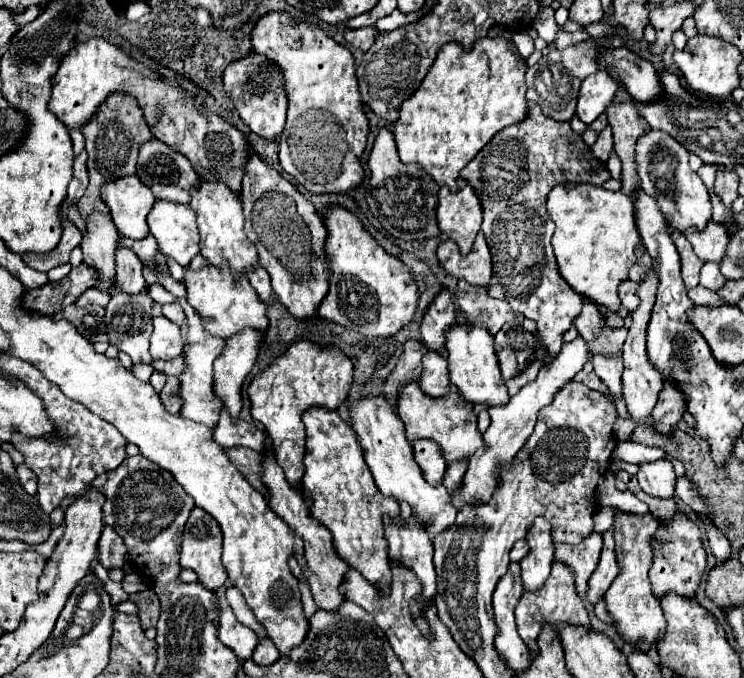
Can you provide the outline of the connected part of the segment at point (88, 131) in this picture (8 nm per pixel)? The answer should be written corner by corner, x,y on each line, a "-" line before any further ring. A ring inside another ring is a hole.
111,94
103,106
97,110
95,118
85,124
81,128
85,140
87,140
87,170
89,170
89,186
83,194
83,198
79,200
77,208
83,220
87,220
91,214
109,214
107,204
101,198
101,186
105,182
111,182
115,178
123,178
123,176
131,176
137,174
137,156
139,156
139,146
143,142
149,142
153,138
141,108
137,106
133,96
127,94

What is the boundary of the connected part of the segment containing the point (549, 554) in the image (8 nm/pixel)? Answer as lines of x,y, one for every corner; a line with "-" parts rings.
537,518
527,532
527,542
531,546
529,554
521,560
521,582
525,592
541,590
551,566
553,566
553,538
551,526
545,518

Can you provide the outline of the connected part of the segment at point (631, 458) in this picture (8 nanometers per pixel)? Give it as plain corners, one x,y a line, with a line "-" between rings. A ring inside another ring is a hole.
619,442
615,446
613,460
615,462
631,462
631,464
643,464
643,462
653,462
665,458
665,452
661,448
649,448
639,442

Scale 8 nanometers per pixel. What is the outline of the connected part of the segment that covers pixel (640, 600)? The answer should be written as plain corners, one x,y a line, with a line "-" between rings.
617,510
615,516
615,542
617,542
617,564
619,564
619,576
613,580
609,590
605,592
607,612
611,614
617,634
631,644
633,648
641,652
649,652
667,632
667,624
663,618
663,610
657,602
657,598
651,594
651,584
647,578
647,572
651,568
651,546
649,538
659,528
659,520
655,520
651,514
627,514

